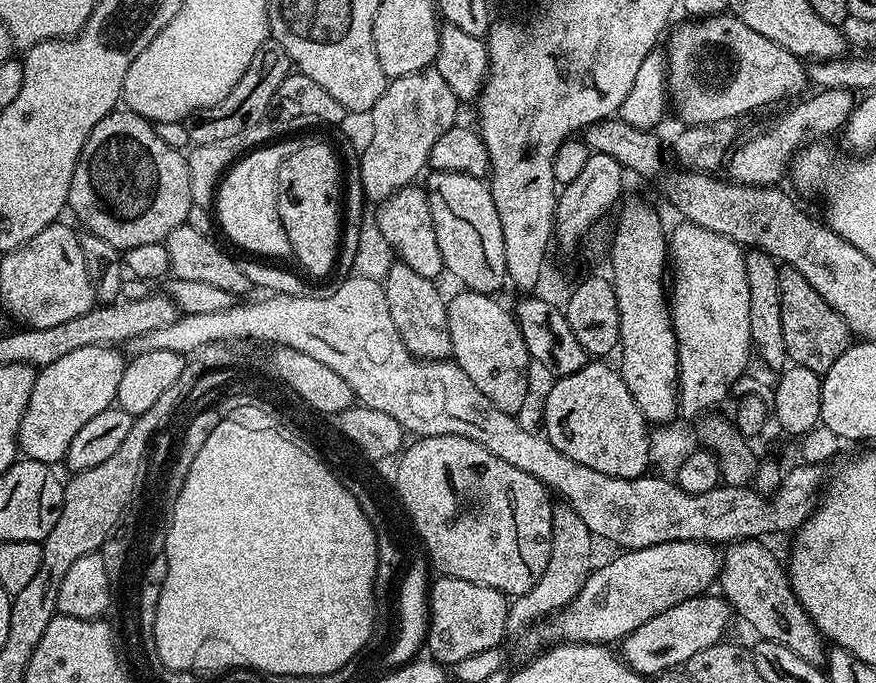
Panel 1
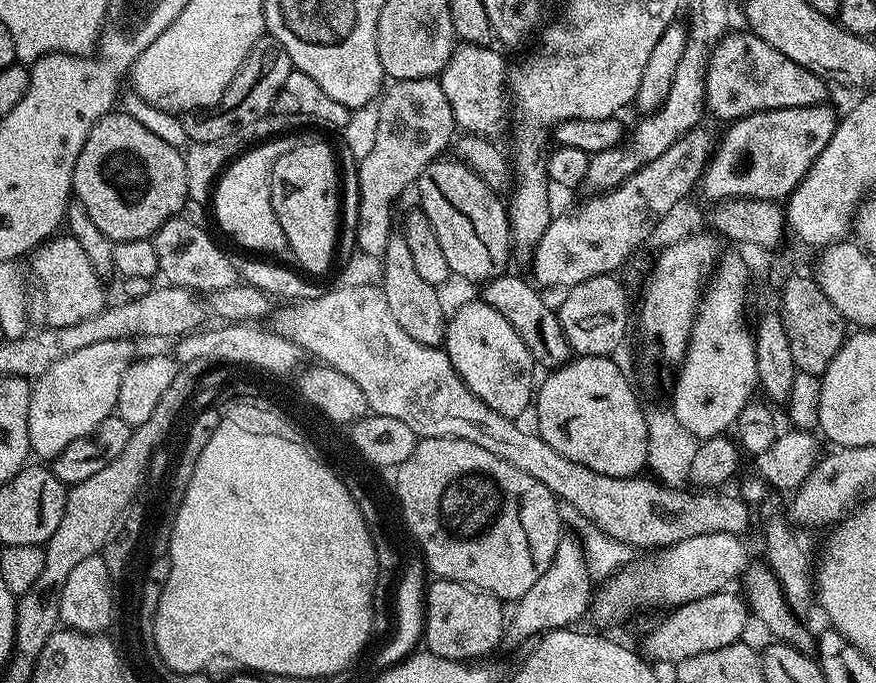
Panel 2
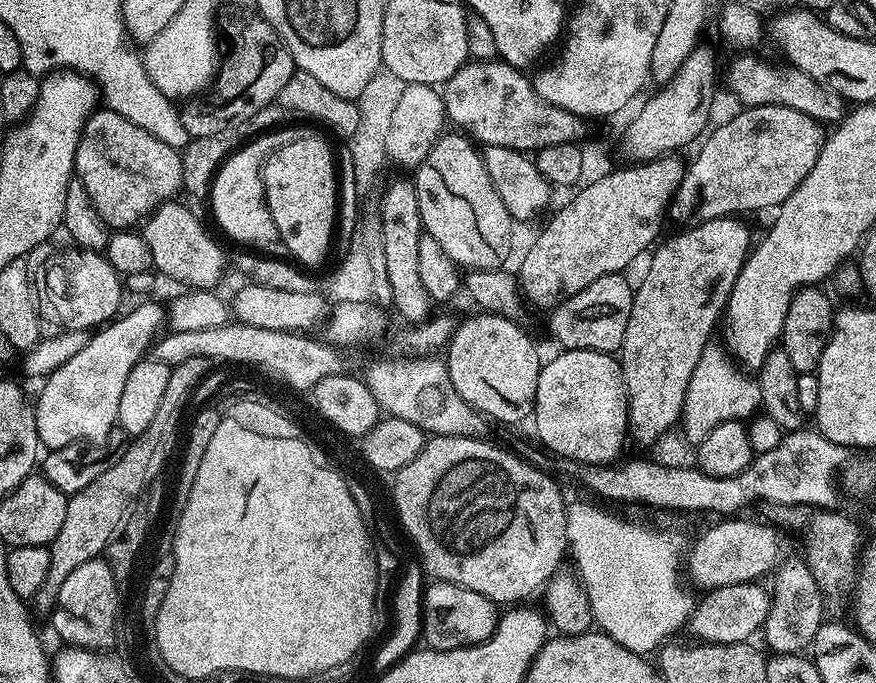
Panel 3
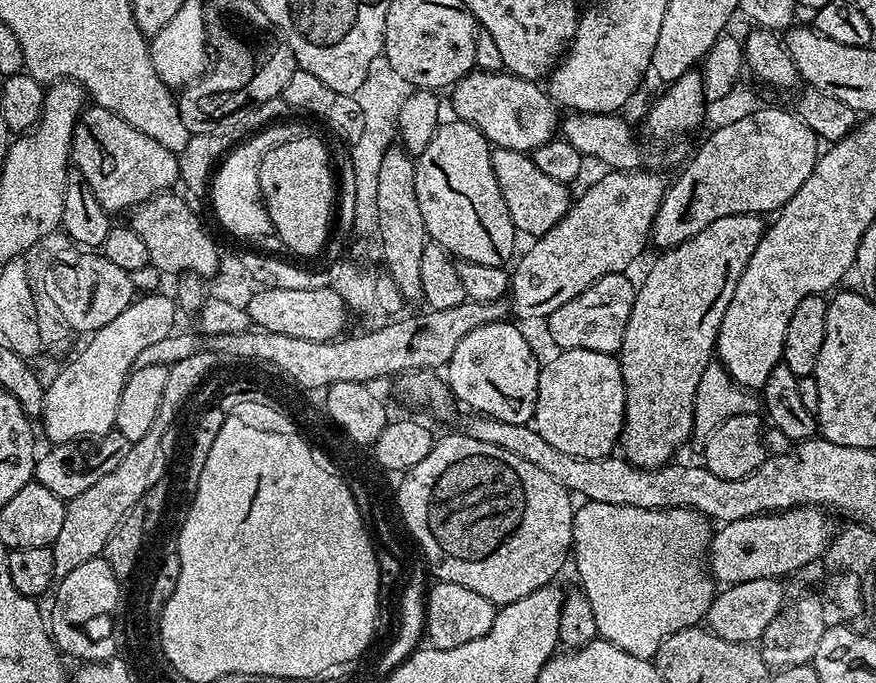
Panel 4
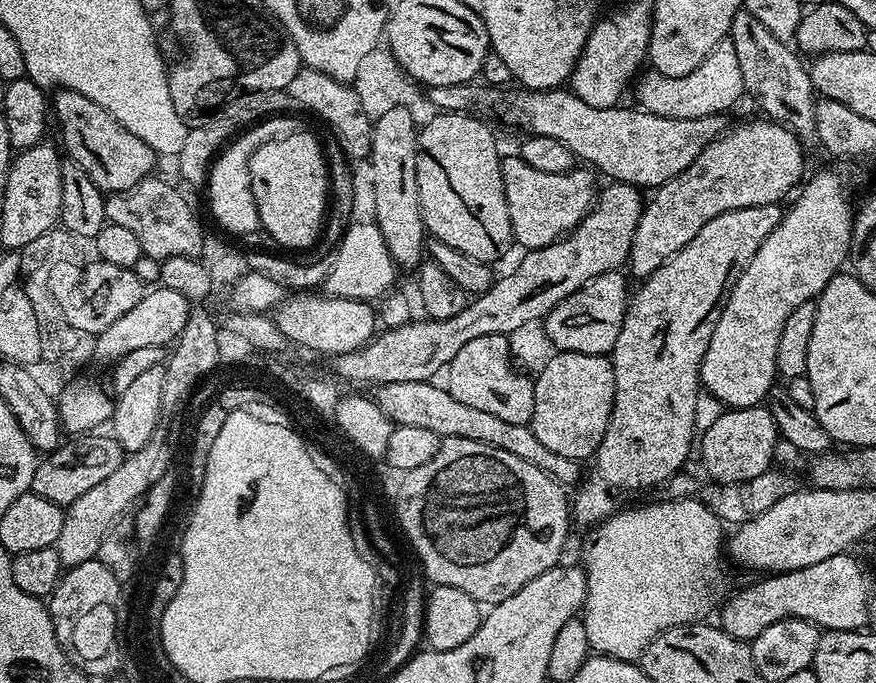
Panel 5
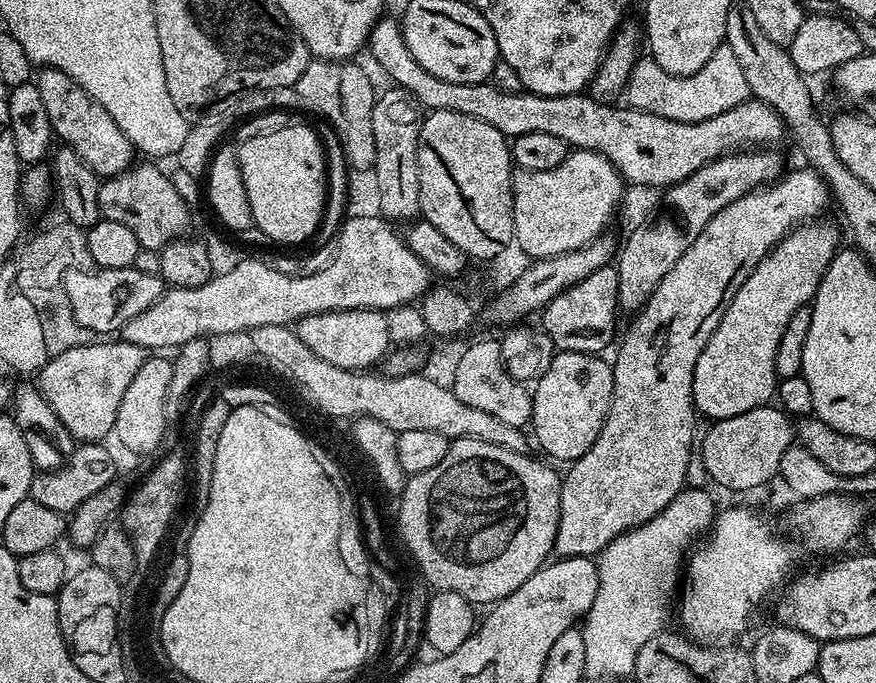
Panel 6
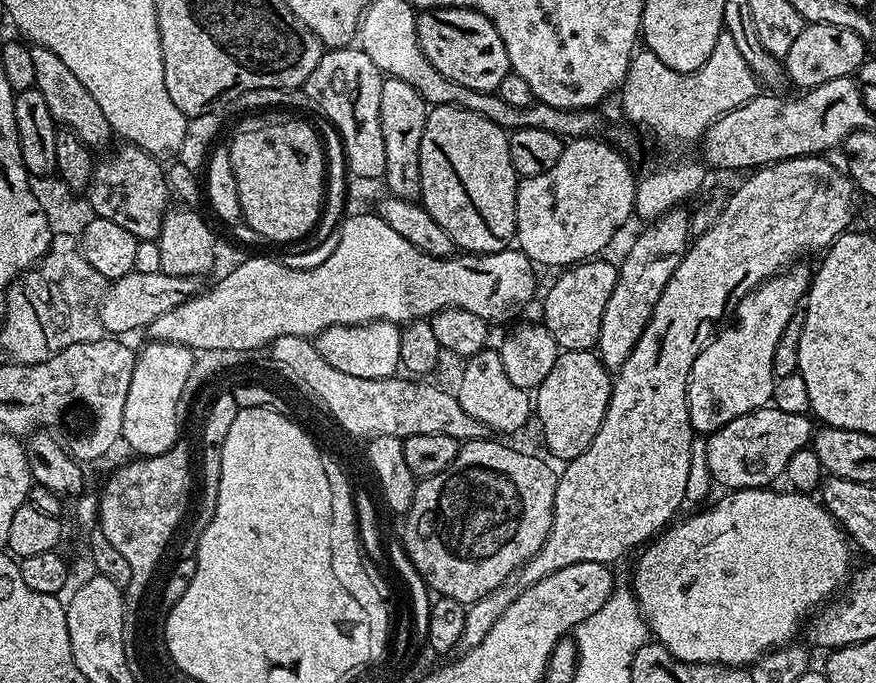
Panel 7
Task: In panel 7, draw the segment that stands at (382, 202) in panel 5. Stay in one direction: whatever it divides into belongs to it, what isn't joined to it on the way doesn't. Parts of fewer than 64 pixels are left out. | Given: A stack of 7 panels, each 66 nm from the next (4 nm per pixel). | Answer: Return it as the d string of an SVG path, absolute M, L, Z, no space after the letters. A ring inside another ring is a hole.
M389 76L385 79L380 111L382 142L386 142L386 170L382 180L391 195L403 200L420 199L420 147L429 111L429 105L424 103L414 86L402 82L402 78Z

